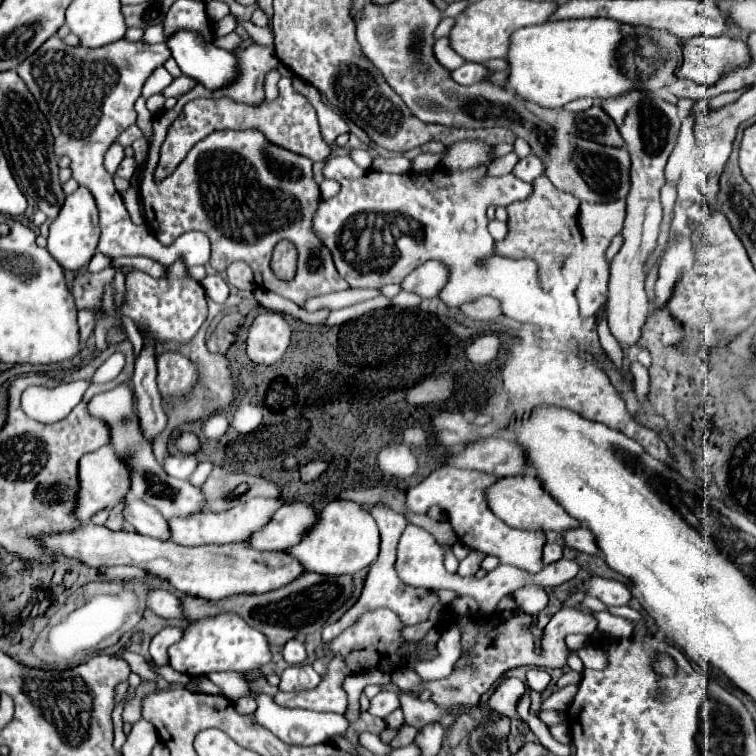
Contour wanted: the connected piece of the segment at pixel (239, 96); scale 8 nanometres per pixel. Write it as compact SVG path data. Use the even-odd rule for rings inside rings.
M248 44L238 48L238 84L224 88L224 96L232 96L240 102L260 102L264 100L264 76L268 70L278 66L278 58L274 54L274 46Z

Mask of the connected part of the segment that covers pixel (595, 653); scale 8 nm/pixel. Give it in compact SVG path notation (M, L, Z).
M594 644L580 648L576 654L584 662L584 668L592 668L592 670L604 670L606 668L604 652L598 646L594 646Z

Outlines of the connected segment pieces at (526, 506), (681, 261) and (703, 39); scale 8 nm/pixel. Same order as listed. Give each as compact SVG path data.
M524 474L524 476L510 476L510 478L500 478L494 488L486 492L488 502L492 512L504 520L508 526L518 528L518 530L554 530L554 532L566 532L572 528L580 528L582 522L568 516L564 508L552 496L544 490L542 482L534 474Z
M678 238L676 244L666 250L662 264L660 264L660 276L656 282L656 304L664 306L666 300L672 294L674 284L678 282L680 274L688 268L688 264L694 264L694 244L690 238Z
M696 36L696 38L684 40L684 64L680 66L680 72L676 72L676 76L690 78L702 86L714 86L726 72L736 68L746 68L750 62L752 62L750 46L742 38Z

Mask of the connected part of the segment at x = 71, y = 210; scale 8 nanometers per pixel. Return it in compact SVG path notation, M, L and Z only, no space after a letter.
M78 186L76 192L66 196L66 202L64 202L58 218L52 220L52 224L50 224L48 252L52 254L52 258L56 258L62 264L64 270L78 272L96 254L98 238L100 238L100 224L98 224L98 206L96 206L96 200L94 200L92 192L86 186Z

